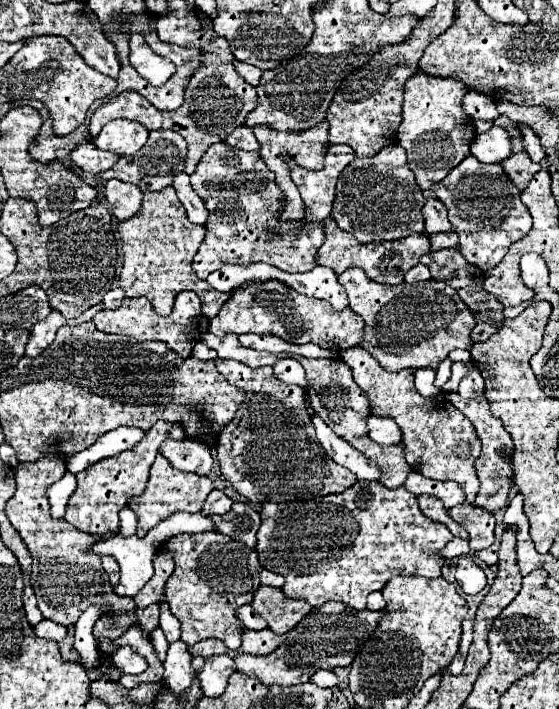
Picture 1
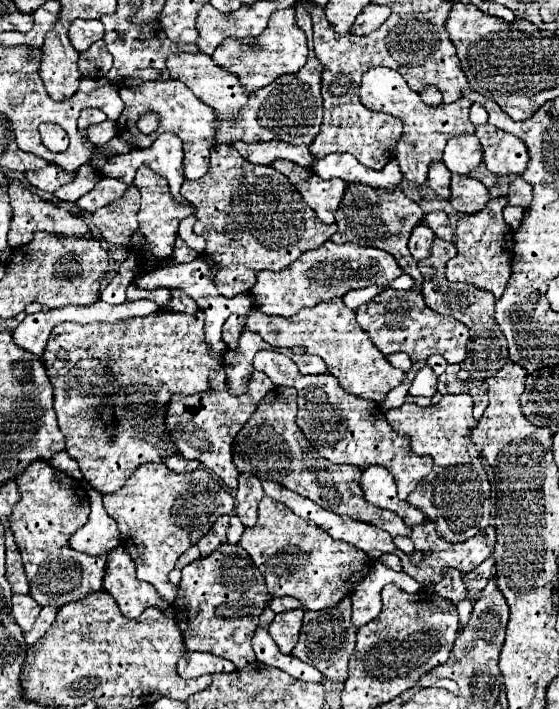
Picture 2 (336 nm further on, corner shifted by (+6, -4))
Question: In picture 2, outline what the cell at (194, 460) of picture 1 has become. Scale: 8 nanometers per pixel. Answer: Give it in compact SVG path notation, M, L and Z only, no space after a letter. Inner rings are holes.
M199 310L195 316L181 312L153 312L149 316L137 316L113 324L95 322L95 324L73 324L63 322L57 324L49 336L47 348L41 356L51 386L55 390L55 414L59 420L59 428L67 438L67 454L79 462L83 478L101 494L117 492L131 472L145 462L163 462L173 472L193 472L201 464L195 460L185 460L177 446L165 438L161 438L159 424L165 424L167 404L173 394L199 394L207 392L211 370L219 370L223 366L223 356L213 356L205 342L205 318ZM103 376L113 376L113 382L101 382ZM101 396L109 396L109 406L113 406L113 422L107 430L101 420L99 408L103 406Z

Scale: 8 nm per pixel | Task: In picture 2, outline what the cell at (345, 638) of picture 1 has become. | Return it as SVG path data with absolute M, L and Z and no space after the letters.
M345 596L337 606L321 610L321 612L305 612L303 628L293 650L293 656L301 662L315 666L323 676L327 676L333 684L343 684L347 680L347 662L355 650L355 632L351 624L352 602L350 596Z

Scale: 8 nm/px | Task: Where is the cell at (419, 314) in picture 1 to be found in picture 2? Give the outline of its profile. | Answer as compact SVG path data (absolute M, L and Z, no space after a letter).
M385 288L381 296L369 300L357 310L357 322L367 332L371 342L381 354L405 352L411 362L423 362L431 354L443 356L449 364L459 364L465 360L465 346L469 342L469 330L465 324L457 324L451 316L441 316L427 308L419 290L393 290Z

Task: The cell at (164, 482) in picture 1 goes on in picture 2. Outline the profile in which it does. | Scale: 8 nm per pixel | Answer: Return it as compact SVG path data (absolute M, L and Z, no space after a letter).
M141 464L121 490L103 494L103 506L119 526L121 546L137 564L137 578L153 584L163 600L174 602L177 586L169 584L167 574L175 568L179 556L209 532L219 516L233 512L235 500L207 470L175 474L165 464Z

